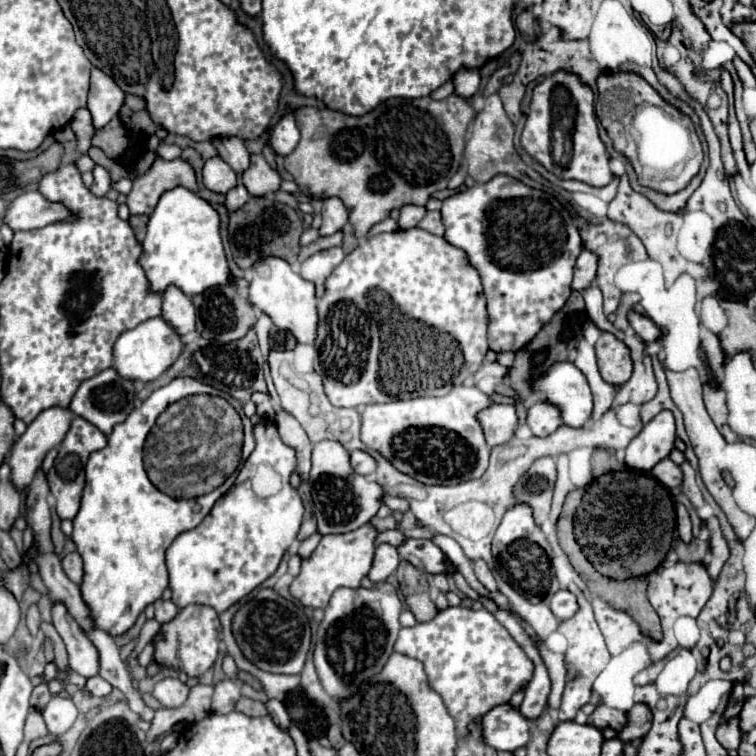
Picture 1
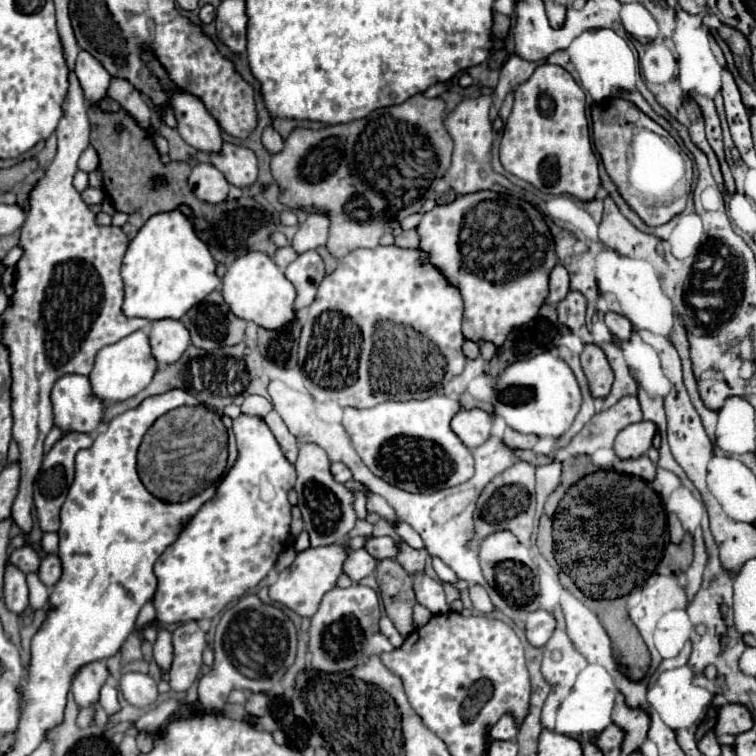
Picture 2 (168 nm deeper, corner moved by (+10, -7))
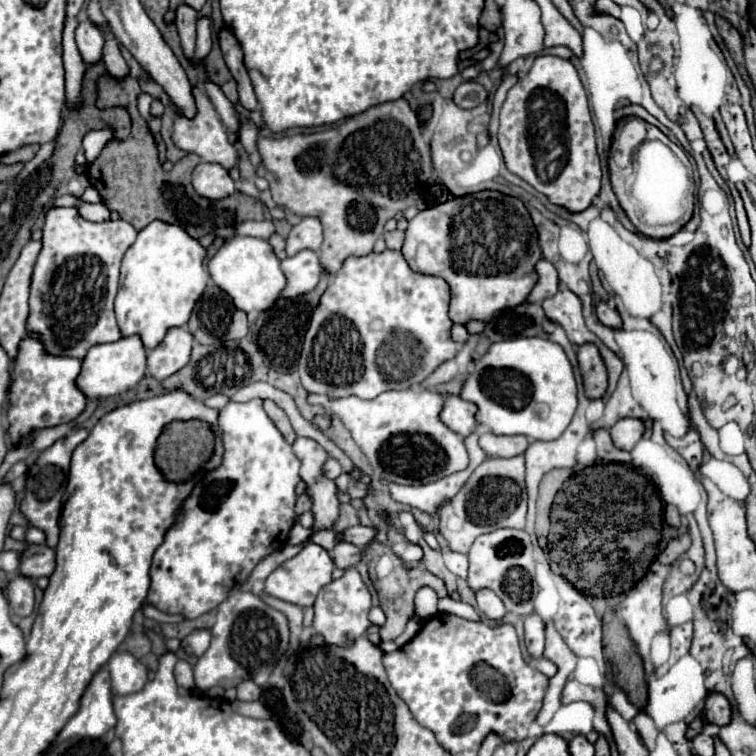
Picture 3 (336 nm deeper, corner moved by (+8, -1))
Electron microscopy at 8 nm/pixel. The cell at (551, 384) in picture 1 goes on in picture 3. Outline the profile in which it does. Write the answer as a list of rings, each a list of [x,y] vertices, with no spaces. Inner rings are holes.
[[[515,337],[491,343],[487,353],[475,361],[471,375],[461,387],[461,397],[477,405],[477,423],[487,425],[495,435],[525,435],[529,441],[553,441],[567,429],[577,409],[577,383],[561,345],[545,337]]]

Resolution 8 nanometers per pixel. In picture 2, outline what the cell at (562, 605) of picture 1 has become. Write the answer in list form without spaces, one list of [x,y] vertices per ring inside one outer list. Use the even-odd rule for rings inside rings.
[[[539,609],[539,611],[533,611],[527,621],[525,621],[525,633],[527,633],[527,639],[529,643],[533,643],[535,647],[543,647],[549,637],[553,635],[557,627],[557,621],[553,617],[551,611],[545,611],[545,609]]]

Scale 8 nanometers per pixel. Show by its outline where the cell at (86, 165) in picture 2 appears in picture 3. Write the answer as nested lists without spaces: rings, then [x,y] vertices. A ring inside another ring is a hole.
[[[103,127],[103,129],[95,129],[89,131],[83,137],[83,151],[87,157],[87,163],[95,161],[95,157],[99,157],[99,153],[103,151],[103,147],[115,139],[115,129],[113,127]]]

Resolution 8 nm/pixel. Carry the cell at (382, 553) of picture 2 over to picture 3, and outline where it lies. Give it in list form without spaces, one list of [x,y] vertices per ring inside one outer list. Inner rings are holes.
[[[355,525],[355,527],[349,527],[341,533],[337,533],[337,541],[347,541],[347,543],[353,543],[357,547],[367,547],[373,541],[373,535],[375,535],[375,529]]]

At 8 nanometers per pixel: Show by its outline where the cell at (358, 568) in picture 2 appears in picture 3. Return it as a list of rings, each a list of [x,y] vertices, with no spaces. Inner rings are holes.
[[[337,543],[335,549],[331,551],[331,557],[339,569],[347,569],[361,561],[361,551],[359,551],[359,547],[355,547],[351,543]]]

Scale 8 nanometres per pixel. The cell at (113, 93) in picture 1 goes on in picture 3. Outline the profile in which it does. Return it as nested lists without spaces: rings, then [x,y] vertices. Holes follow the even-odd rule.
[[[89,19],[79,21],[75,29],[75,41],[85,63],[95,63],[101,59],[101,49],[103,49],[105,39],[103,39],[101,29],[93,21]]]

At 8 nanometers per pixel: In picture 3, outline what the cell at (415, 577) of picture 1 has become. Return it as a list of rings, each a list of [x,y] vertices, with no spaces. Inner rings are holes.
[[[371,541],[365,549],[365,559],[367,559],[367,567],[369,567],[369,579],[377,591],[377,597],[379,597],[379,607],[383,609],[387,621],[385,625],[381,625],[379,633],[381,633],[381,639],[383,641],[393,641],[397,639],[407,621],[415,615],[415,605],[413,605],[413,597],[417,593],[419,587],[423,585],[429,585],[431,589],[435,589],[435,593],[439,593],[441,597],[447,597],[447,587],[443,583],[443,579],[435,577],[433,573],[429,573],[425,567],[419,567],[419,569],[403,569],[403,563],[399,561],[399,557],[391,551],[389,545],[383,545],[379,541]]]

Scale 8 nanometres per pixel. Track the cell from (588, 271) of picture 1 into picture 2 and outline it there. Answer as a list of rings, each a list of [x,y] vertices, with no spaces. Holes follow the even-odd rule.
[[[559,263],[553,271],[551,271],[551,283],[549,283],[549,299],[547,303],[559,303],[561,299],[565,299],[565,295],[571,291],[571,283],[569,283],[569,271]]]

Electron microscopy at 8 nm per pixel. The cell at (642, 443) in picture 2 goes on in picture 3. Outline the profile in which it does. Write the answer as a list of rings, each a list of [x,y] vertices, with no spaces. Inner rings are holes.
[[[623,419],[623,421],[617,421],[609,429],[613,445],[623,451],[631,451],[633,445],[641,439],[643,431],[645,431],[645,427],[643,427],[643,421],[639,421],[639,419]]]

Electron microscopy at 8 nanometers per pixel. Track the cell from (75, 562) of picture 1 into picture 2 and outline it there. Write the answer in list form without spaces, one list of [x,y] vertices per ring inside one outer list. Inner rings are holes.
[[[47,555],[47,557],[41,561],[39,579],[47,585],[49,591],[57,585],[57,581],[61,579],[61,559],[59,559],[57,555]]]

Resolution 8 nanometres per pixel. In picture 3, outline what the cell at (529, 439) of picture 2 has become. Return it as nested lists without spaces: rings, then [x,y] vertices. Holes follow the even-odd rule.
[[[483,433],[479,437],[479,447],[487,453],[487,457],[515,457],[525,453],[529,441],[523,435],[503,435],[495,437],[493,433]]]

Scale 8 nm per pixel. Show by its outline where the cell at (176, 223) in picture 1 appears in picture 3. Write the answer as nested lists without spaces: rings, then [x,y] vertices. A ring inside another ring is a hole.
[[[153,221],[141,229],[121,263],[119,293],[115,297],[115,315],[121,337],[139,335],[145,349],[155,349],[171,327],[183,327],[191,317],[195,301],[209,283],[203,259],[205,249],[183,233],[179,225]]]

